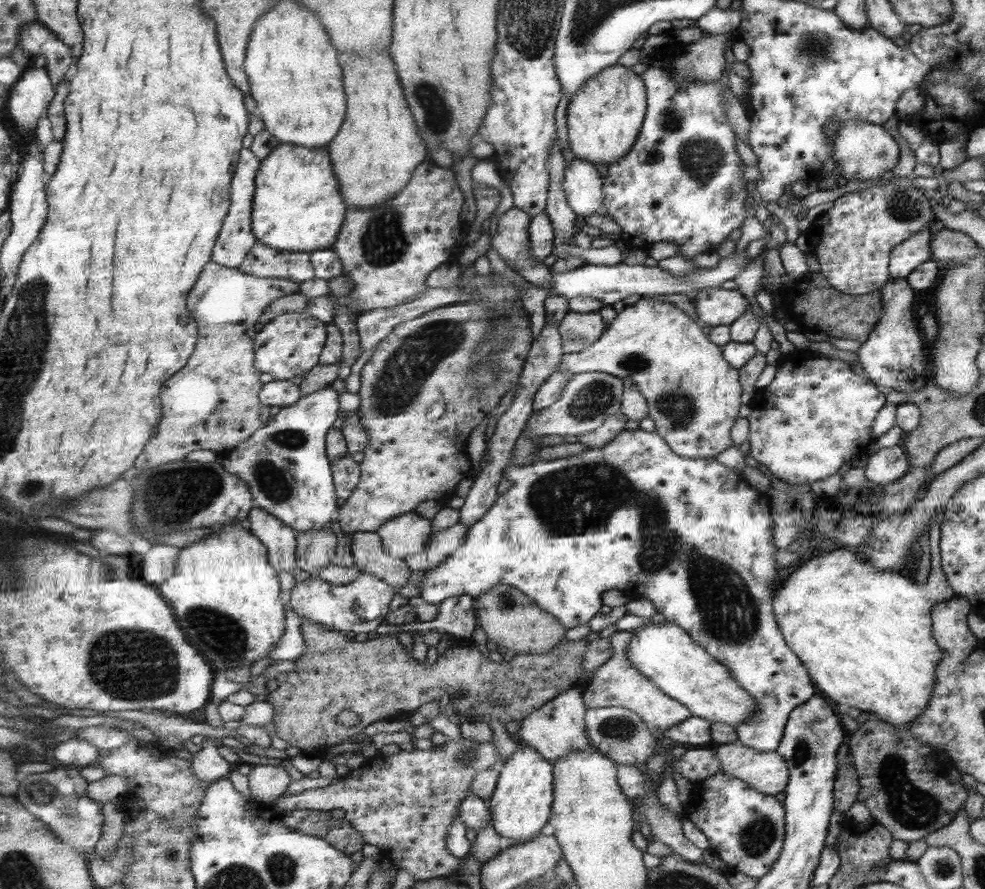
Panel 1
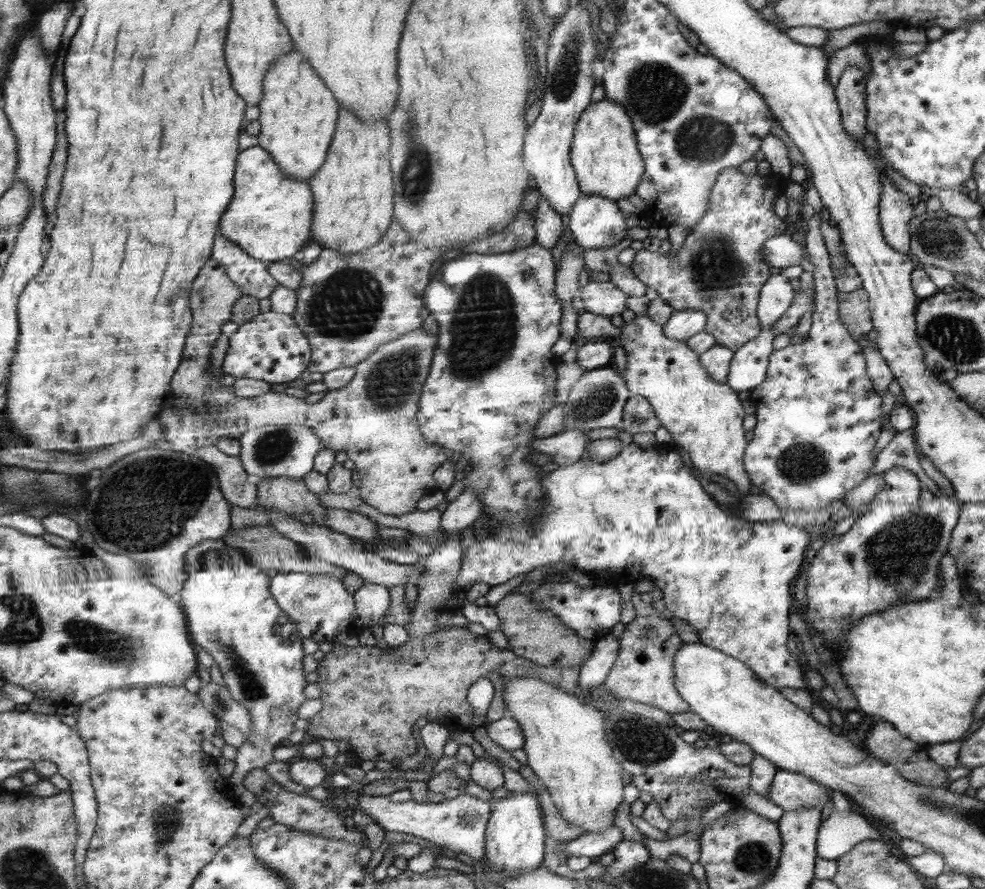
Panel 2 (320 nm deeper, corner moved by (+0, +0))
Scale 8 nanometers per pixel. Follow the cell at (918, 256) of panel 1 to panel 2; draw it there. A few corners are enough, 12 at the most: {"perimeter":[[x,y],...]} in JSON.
{"perimeter":[[882,172],[878,220],[895,251],[910,250],[913,205]]}

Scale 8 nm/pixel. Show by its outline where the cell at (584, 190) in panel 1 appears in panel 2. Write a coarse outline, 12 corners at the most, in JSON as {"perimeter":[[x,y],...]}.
{"perimeter":[[582,194],[569,230],[583,250],[613,248],[625,216],[601,196]]}

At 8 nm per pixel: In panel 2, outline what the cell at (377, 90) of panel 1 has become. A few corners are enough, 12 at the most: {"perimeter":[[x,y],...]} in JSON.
{"perimeter":[[339,112],[307,180],[313,242],[357,254],[392,222],[389,128]]}

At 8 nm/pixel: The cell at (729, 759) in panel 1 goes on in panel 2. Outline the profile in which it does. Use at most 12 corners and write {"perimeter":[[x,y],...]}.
{"perimeter":[[778,769],[768,800],[784,812],[819,809],[828,789]]}

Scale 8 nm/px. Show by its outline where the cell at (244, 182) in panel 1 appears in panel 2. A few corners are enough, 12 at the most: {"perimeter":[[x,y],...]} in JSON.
{"perimeter":[[220,233],[213,258],[242,294],[265,300],[279,285],[255,260]]}

